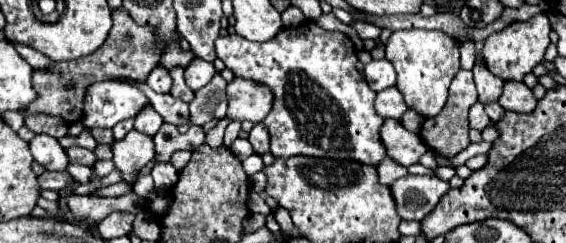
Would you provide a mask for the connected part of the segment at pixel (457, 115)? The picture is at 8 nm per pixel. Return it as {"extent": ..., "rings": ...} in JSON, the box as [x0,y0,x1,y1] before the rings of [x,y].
{"extent":[421,69,477,157],"rings":[[[461,69],[455,79],[451,81],[451,89],[449,89],[449,99],[447,105],[443,107],[443,111],[433,117],[433,119],[425,119],[423,129],[421,129],[421,139],[435,149],[437,153],[441,153],[443,157],[455,157],[459,155],[471,141],[469,141],[469,123],[467,123],[467,113],[469,107],[473,107],[473,103],[477,103],[477,91],[475,91],[475,83],[473,83],[473,73]]]}

